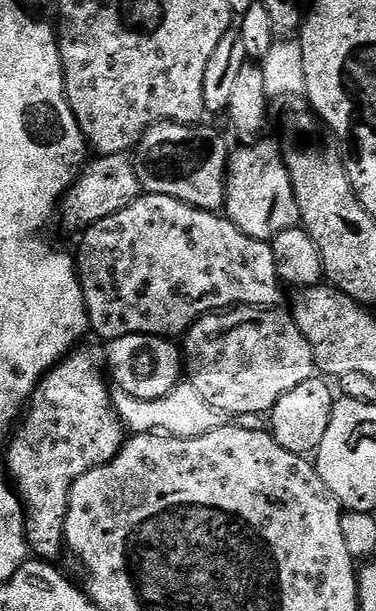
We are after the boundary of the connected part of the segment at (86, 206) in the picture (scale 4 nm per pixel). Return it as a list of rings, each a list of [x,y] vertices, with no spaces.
[[[104,154],[95,159],[78,175],[77,182],[60,203],[60,218],[70,226],[94,226],[100,220],[128,208],[144,193],[135,163],[131,159],[129,162],[126,154]]]

